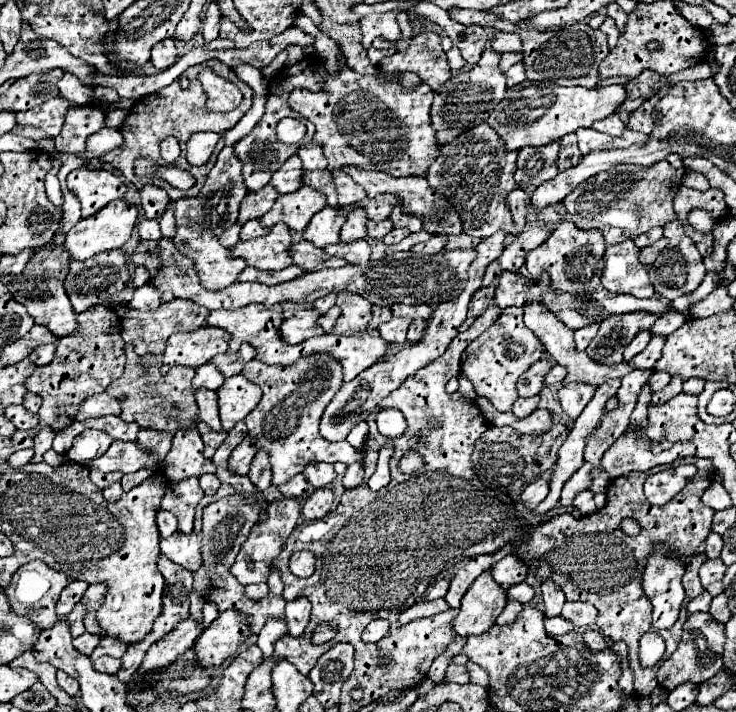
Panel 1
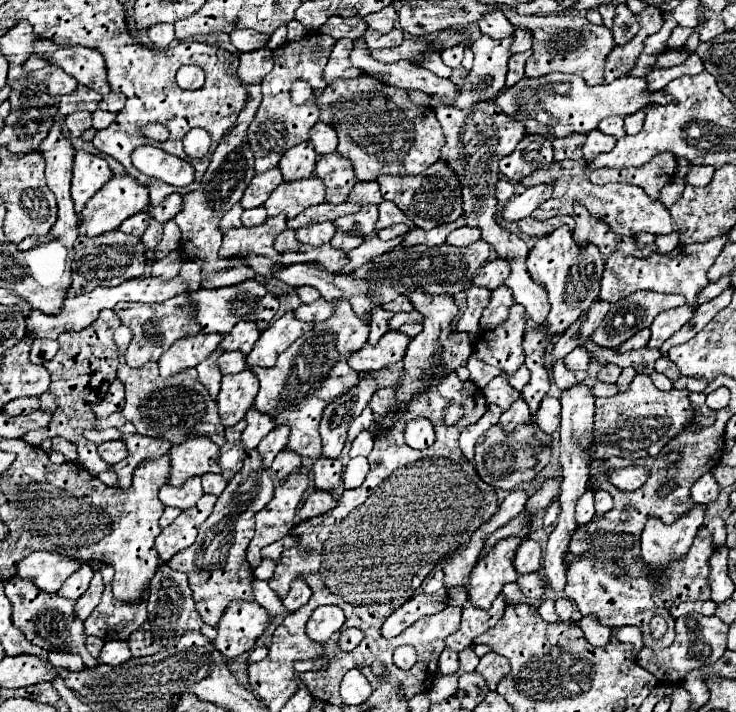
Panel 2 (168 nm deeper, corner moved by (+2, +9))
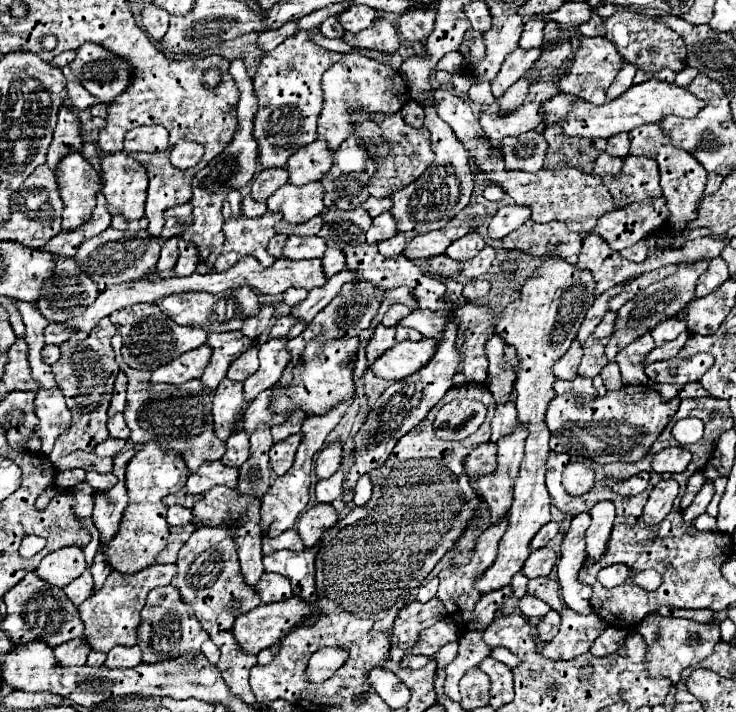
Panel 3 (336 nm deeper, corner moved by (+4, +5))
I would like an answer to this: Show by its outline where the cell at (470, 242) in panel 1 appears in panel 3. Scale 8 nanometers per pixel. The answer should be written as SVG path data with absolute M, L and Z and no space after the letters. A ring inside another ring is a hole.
M471 232L471 234L455 240L445 252L447 252L447 256L451 256L455 260L469 260L475 254L479 254L483 250L483 246L485 246L483 238L477 232Z

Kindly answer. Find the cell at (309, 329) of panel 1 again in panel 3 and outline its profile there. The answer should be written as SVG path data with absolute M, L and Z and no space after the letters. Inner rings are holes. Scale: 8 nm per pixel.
M287 336L271 338L259 346L259 368L253 372L243 384L245 384L245 398L249 402L255 400L255 396L267 388L271 388L283 374L285 366L291 360L291 352L287 352Z

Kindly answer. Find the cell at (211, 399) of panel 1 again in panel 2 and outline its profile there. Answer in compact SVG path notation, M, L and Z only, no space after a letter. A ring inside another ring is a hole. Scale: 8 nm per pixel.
M217 348L207 360L203 360L203 362L197 366L199 380L201 380L201 384L209 390L209 394L211 394L213 398L217 398L217 394L219 394L219 384L221 384L221 376L223 376L215 360L217 360L223 352L225 352L223 348Z

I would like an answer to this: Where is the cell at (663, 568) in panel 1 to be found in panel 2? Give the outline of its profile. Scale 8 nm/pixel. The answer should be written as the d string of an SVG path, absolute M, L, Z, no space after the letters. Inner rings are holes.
M697 504L671 526L651 516L641 534L641 558L647 562L647 570L667 568L673 560L683 558L705 520L705 512L707 506Z

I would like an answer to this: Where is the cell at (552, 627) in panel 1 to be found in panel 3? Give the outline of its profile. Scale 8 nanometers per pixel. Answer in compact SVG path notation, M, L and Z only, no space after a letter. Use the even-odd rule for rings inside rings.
M525 594L525 596L519 600L519 608L521 608L521 612L523 612L525 616L529 616L529 618L543 618L543 616L551 610L543 600L533 598L533 596L529 596L529 594Z

